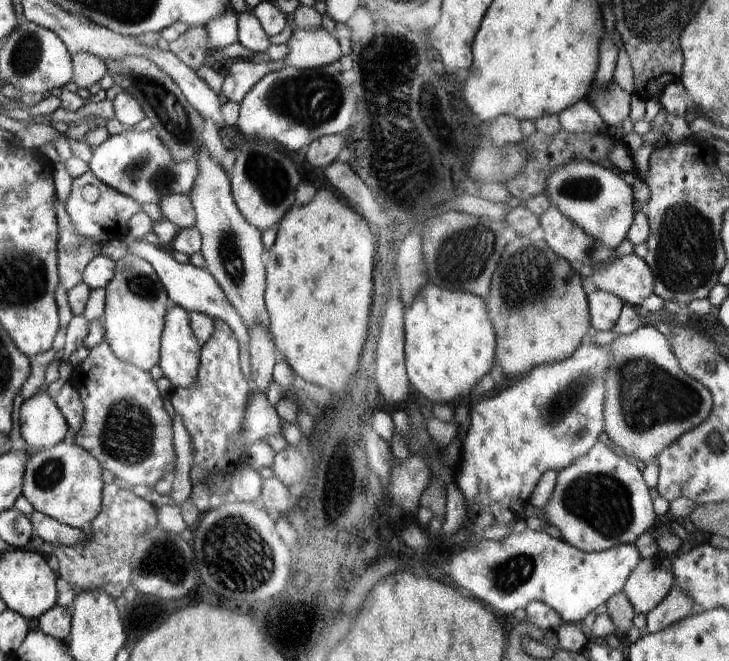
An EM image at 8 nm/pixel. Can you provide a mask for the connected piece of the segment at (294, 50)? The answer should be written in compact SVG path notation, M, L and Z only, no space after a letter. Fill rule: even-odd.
M324 27L317 31L305 31L297 28L289 41L290 54L274 64L274 71L290 66L297 69L317 69L338 64L344 52L335 37Z

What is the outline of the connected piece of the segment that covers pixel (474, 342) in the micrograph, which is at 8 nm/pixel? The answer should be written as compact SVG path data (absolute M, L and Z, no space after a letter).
M428 283L405 310L403 330L409 385L434 403L468 398L472 388L494 366L498 334L488 316L486 300L470 292L450 291Z

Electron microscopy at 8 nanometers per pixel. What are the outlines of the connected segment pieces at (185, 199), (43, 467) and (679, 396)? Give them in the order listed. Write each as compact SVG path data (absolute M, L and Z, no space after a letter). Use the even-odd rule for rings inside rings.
M169 193L162 195L158 207L162 210L165 220L172 222L182 230L195 226L195 211L191 204L191 198L181 193Z
M60 442L53 448L28 445L28 462L24 466L22 495L44 516L71 528L86 529L100 513L102 505L102 468L80 446Z
M640 326L628 335L619 335L608 346L610 350L610 368L606 372L606 396L604 396L604 438L614 442L616 447L622 448L629 460L636 458L639 462L652 462L656 456L674 444L676 438L699 426L712 410L712 396L708 388L690 378L678 364L676 356L666 337L660 330L652 326Z

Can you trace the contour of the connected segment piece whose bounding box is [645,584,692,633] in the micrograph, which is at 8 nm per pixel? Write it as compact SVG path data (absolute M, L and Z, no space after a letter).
M674 584L668 592L668 596L646 614L648 633L659 632L680 620L684 620L692 613L692 600L688 594L680 590L678 584Z

